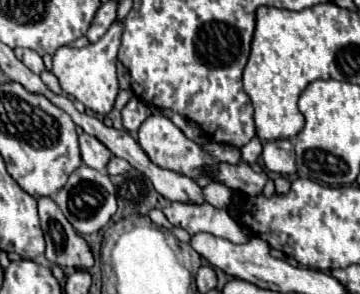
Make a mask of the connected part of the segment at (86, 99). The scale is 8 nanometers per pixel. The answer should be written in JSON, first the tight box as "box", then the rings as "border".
{"box":[51,21,123,115],"border":[[[115,21],[111,25],[111,29],[97,43],[89,43],[83,49],[75,49],[75,47],[63,45],[53,55],[51,73],[59,79],[59,85],[61,85],[63,93],[73,95],[87,109],[91,109],[93,113],[99,113],[99,115],[107,115],[113,109],[115,97],[119,93],[117,75],[115,75],[115,63],[117,63],[117,51],[119,51],[119,43],[121,43],[121,33],[123,33],[123,23]]]}

